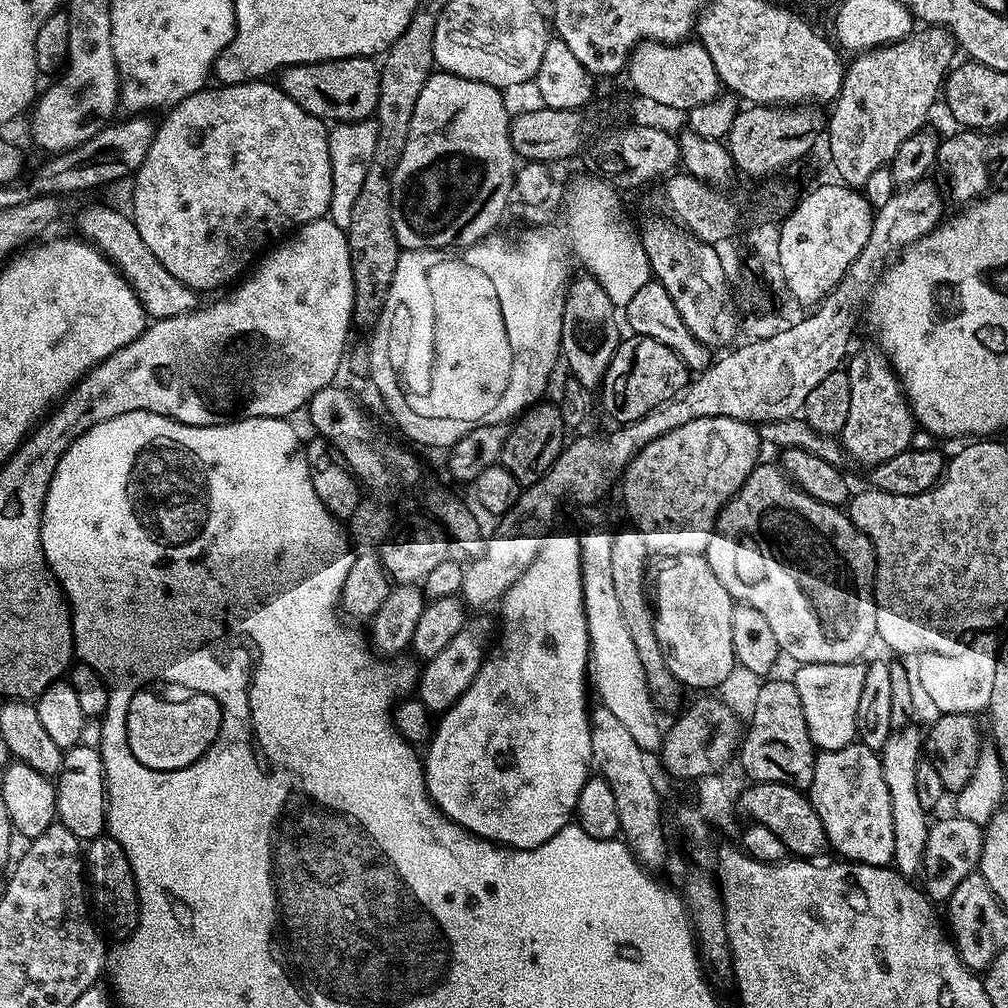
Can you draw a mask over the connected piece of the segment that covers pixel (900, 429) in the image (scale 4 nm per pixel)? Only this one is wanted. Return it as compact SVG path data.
M871 347L864 348L861 352L853 351L847 361L850 414L846 417L846 426L838 437L844 445L845 453L865 466L881 464L894 458L894 454L905 452L911 447L912 435L918 429L916 421L912 419L912 407L908 404L904 389L900 387L896 371L879 347Z

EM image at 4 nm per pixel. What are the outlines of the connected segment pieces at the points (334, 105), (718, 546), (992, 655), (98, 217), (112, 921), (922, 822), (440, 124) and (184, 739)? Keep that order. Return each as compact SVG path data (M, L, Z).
M351 56L341 60L327 60L313 64L295 64L279 73L279 87L302 110L314 114L325 122L367 120L375 113L380 98L380 73L375 59Z
M757 463L756 469L746 478L746 482L734 493L731 500L720 509L716 515L716 523L712 525L708 549L702 553L708 560L710 570L714 570L714 578L726 586L733 601L749 604L766 618L770 625L770 631L774 638L778 638L778 646L785 657L796 660L797 665L801 664L850 664L861 659L860 655L871 646L872 640L877 639L876 634L876 555L872 549L870 538L854 526L852 519L848 517L847 511L830 506L826 502L818 502L810 498L810 494L802 491L797 484L792 483L783 471L775 463Z
M990 632L979 633L969 639L971 641L967 646L961 645L959 650L943 653L928 651L915 657L914 676L917 687L922 694L924 692L928 696L935 711L968 715L987 711L999 652L998 640L992 635Z
M88 204L77 214L76 228L83 239L95 246L97 253L105 252L109 256L105 257L111 261L117 273L128 281L138 303L152 320L174 318L197 308L197 290L178 282L178 278L174 278L174 274L170 274L170 270L166 270L166 266L162 266L158 258L154 258L150 246L142 242L142 234L138 234L138 226L127 211L119 212L104 204Z
M105 834L89 841L85 851L86 876L89 886L89 899L93 913L99 925L123 938L134 931L140 917L140 900L137 898L135 872L130 866L129 858L116 839Z
M915 726L897 728L884 747L879 749L882 778L886 778L886 790L890 790L890 818L894 818L894 867L901 876L915 877L923 869L926 838L930 827L929 813L918 802L918 766L924 752L925 733Z
M439 70L433 71L432 75L428 77L427 82L422 86L422 94L418 94L418 102L414 105L414 118L410 122L410 138L406 138L406 150L402 150L402 158L398 162L398 166L394 170L394 178L392 179L392 221L394 222L394 230L396 237L400 243L401 249L407 250L410 248L443 248L445 250L459 250L461 248L469 248L474 246L480 240L484 240L497 231L496 228L500 224L500 219L504 216L504 211L508 208L508 203L513 203L514 189L516 187L516 169L518 167L518 157L514 146L510 142L510 111L504 105L505 93L501 89L490 86L486 82L478 82L470 78L462 78L458 74L450 74L449 72L442 72Z
M144 680L144 684L136 684L132 692L128 692L128 708L124 708L124 729L132 760L140 764L140 768L148 768L148 772L160 772L160 776L172 776L172 772L182 770L186 763L184 748L192 748L199 738L200 708L192 704L189 708L180 708L185 693L172 690L168 700L164 697L166 686L157 680Z

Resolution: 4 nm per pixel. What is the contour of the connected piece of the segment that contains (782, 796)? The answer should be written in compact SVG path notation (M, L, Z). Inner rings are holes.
M752 782L740 796L738 808L749 816L751 823L768 827L771 833L776 834L793 857L816 858L828 844L822 818L818 818L811 799L799 788Z

